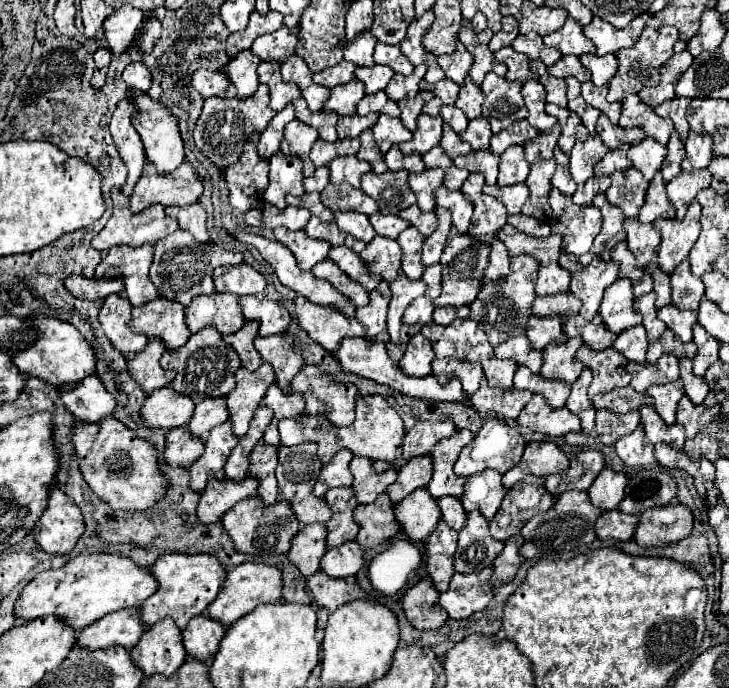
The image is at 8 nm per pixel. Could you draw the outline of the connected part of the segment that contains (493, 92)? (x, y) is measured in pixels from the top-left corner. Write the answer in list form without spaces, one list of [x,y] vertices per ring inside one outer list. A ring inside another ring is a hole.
[[[494,72],[486,74],[482,82],[482,92],[486,96],[482,104],[482,116],[488,118],[494,132],[500,132],[502,128],[508,128],[528,116],[520,88],[522,86],[518,82],[508,82]]]

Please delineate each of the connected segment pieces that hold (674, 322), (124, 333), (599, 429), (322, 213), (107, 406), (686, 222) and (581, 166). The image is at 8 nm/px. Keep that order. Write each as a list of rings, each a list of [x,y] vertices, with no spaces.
[[[670,304],[670,306],[662,306],[658,314],[660,320],[666,322],[666,326],[680,336],[682,342],[692,340],[692,326],[698,320],[698,310],[678,310],[674,304]]]
[[[110,294],[104,298],[104,304],[102,304],[100,316],[98,316],[108,340],[126,358],[144,350],[144,346],[148,342],[148,338],[144,334],[136,334],[130,330],[130,326],[128,326],[130,312],[132,312],[132,304],[128,302],[128,298],[124,298],[124,294]]]
[[[598,410],[596,412],[596,425],[592,432],[600,436],[600,442],[610,446],[620,438],[622,434],[630,434],[640,424],[640,412],[628,412],[628,414],[616,414],[612,410]]]
[[[306,192],[304,196],[298,196],[298,198],[288,196],[286,200],[288,200],[290,204],[294,204],[294,206],[300,206],[300,208],[310,210],[314,216],[318,216],[318,218],[324,220],[324,222],[332,222],[332,220],[334,220],[334,212],[328,210],[328,208],[320,202],[320,194],[318,194],[318,192]]]
[[[98,376],[84,378],[84,382],[76,386],[66,386],[60,394],[78,422],[98,422],[112,416],[116,408],[114,396],[104,388]]]
[[[692,200],[688,206],[688,212],[682,220],[676,218],[656,218],[654,226],[662,232],[662,244],[660,244],[660,268],[668,274],[676,268],[680,260],[688,256],[694,242],[700,236],[700,204],[698,200]]]
[[[580,124],[576,128],[576,144],[570,152],[570,172],[578,184],[584,184],[594,176],[594,166],[604,158],[608,148],[600,136],[590,136],[590,132]]]

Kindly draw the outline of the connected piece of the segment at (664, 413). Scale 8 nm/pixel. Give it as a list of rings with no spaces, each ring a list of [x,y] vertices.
[[[676,380],[676,382],[668,382],[668,384],[652,384],[648,390],[646,390],[656,402],[656,410],[660,414],[660,418],[664,422],[676,422],[676,402],[682,398],[684,390],[682,390],[682,382]]]

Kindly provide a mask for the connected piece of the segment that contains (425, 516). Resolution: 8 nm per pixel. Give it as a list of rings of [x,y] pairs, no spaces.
[[[418,488],[396,504],[396,520],[410,540],[426,540],[440,520],[440,508],[426,488]]]

